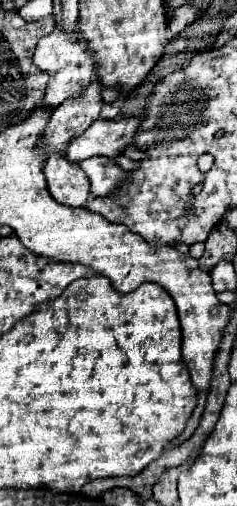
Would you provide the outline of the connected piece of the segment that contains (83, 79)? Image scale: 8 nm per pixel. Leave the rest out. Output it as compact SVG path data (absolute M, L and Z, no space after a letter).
M55 28L55 32L51 32L49 36L45 36L45 38L39 40L37 50L33 54L35 66L49 74L47 92L45 92L45 98L43 98L43 104L41 106L45 106L51 112L57 106L61 106L65 100L69 100L73 96L81 96L83 90L95 80L93 54L89 52L87 44L79 42L75 36L77 34L63 34L59 28Z

